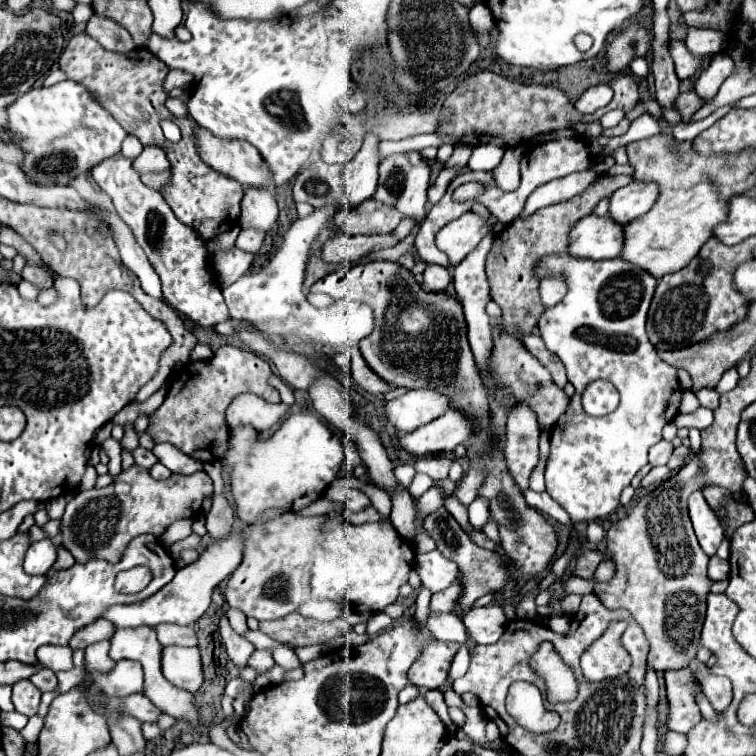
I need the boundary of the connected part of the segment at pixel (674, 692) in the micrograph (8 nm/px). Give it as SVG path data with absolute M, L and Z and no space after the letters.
M689 667L665 671L665 685L669 699L669 729L689 733L697 725L697 719L701 719L697 705L697 693L701 691L699 677Z

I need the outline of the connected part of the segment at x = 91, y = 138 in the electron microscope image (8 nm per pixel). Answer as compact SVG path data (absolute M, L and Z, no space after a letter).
M63 81L53 87L33 87L9 109L7 133L25 149L23 171L41 185L67 185L75 175L87 173L99 161L121 151L127 131L93 99L81 83Z

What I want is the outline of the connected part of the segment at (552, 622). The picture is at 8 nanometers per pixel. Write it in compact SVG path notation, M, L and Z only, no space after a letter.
M561 615L551 617L549 619L549 629L555 631L555 633L559 633L559 635L567 635L569 633L569 619L561 617Z

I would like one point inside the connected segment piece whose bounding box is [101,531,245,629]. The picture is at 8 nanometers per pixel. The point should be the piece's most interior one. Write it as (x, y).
(184, 600)

